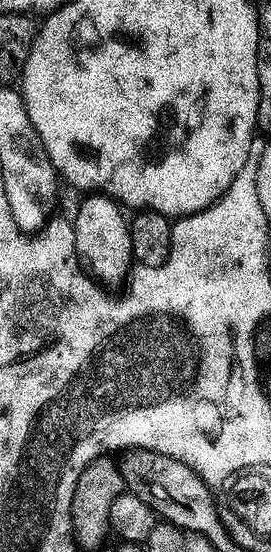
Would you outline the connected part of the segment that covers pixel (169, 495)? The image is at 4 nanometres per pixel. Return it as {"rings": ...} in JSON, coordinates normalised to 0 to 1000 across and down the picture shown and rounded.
{"rings":[[[483,812],[446,830],[446,850],[454,864],[472,875],[483,873],[502,889],[539,889],[539,880],[557,879],[561,895],[550,895],[554,908],[601,915],[598,937],[642,953],[657,953],[679,964],[708,969],[745,969],[753,960],[779,960],[779,938],[812,928],[801,913],[779,904],[782,882],[745,873],[712,855],[705,844],[690,844],[668,833],[638,826],[583,822],[576,815],[531,815],[524,812]]]}

